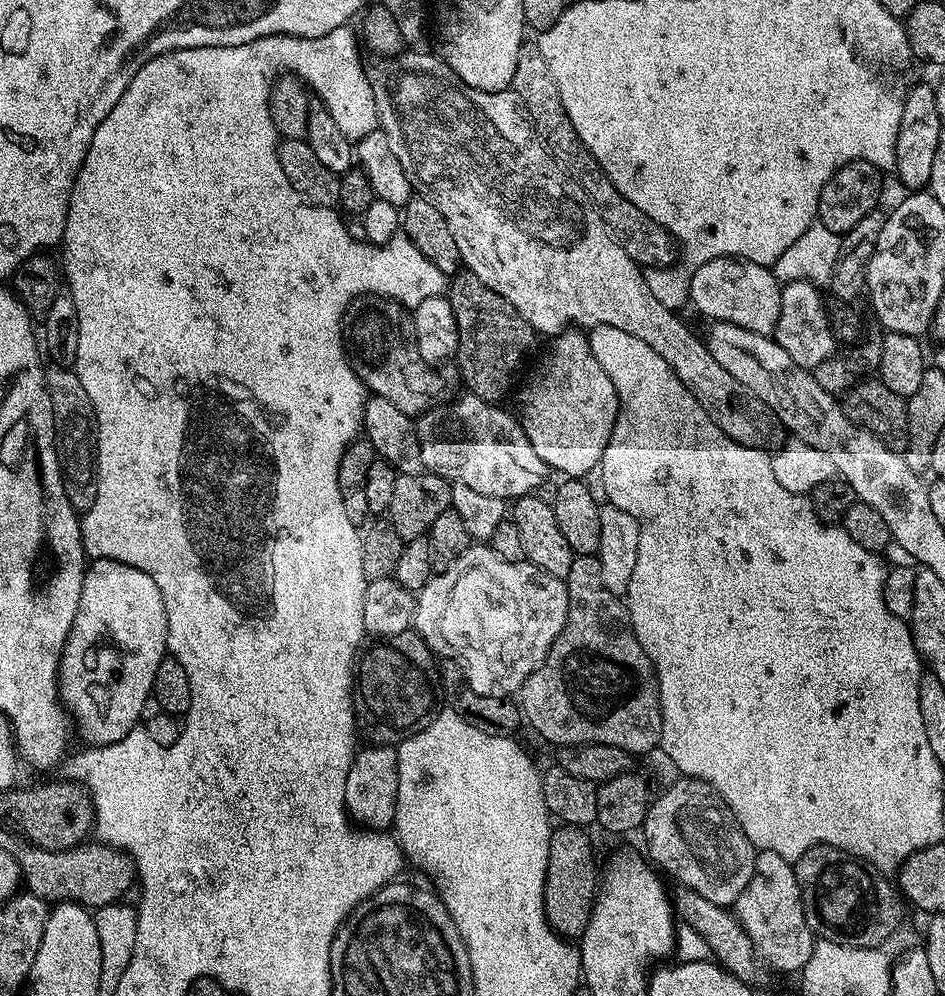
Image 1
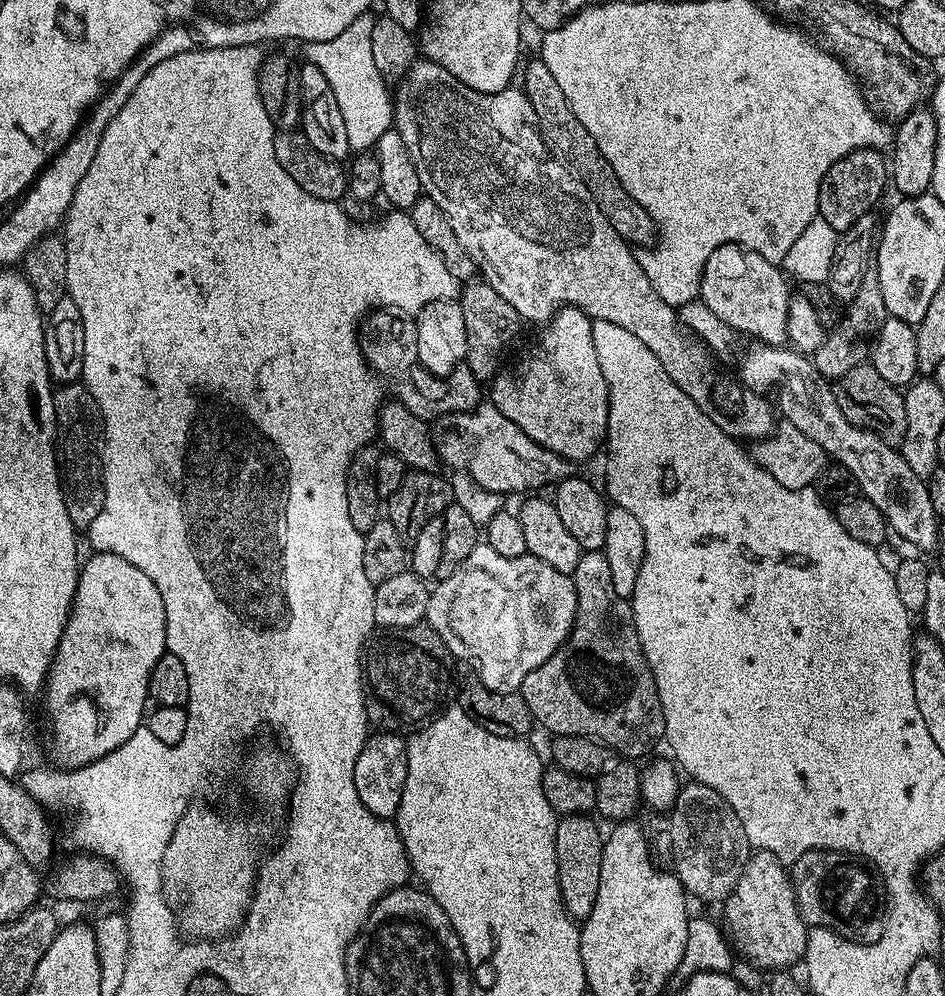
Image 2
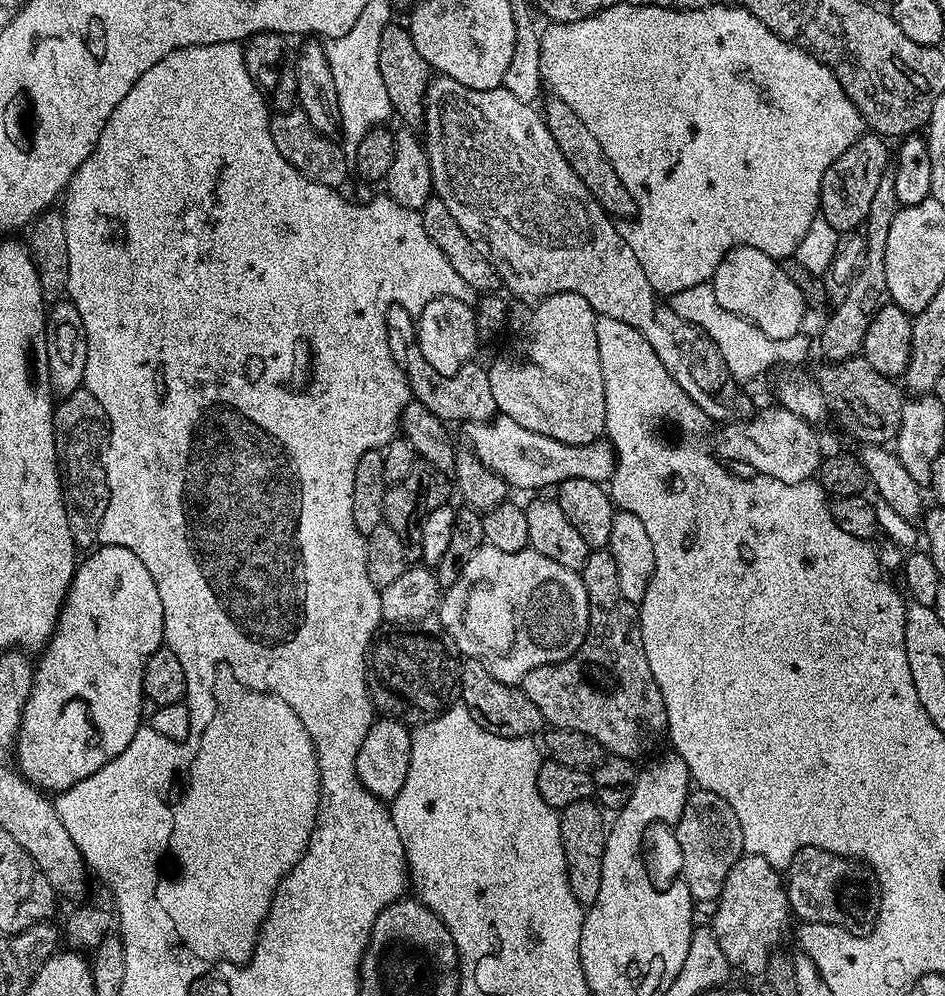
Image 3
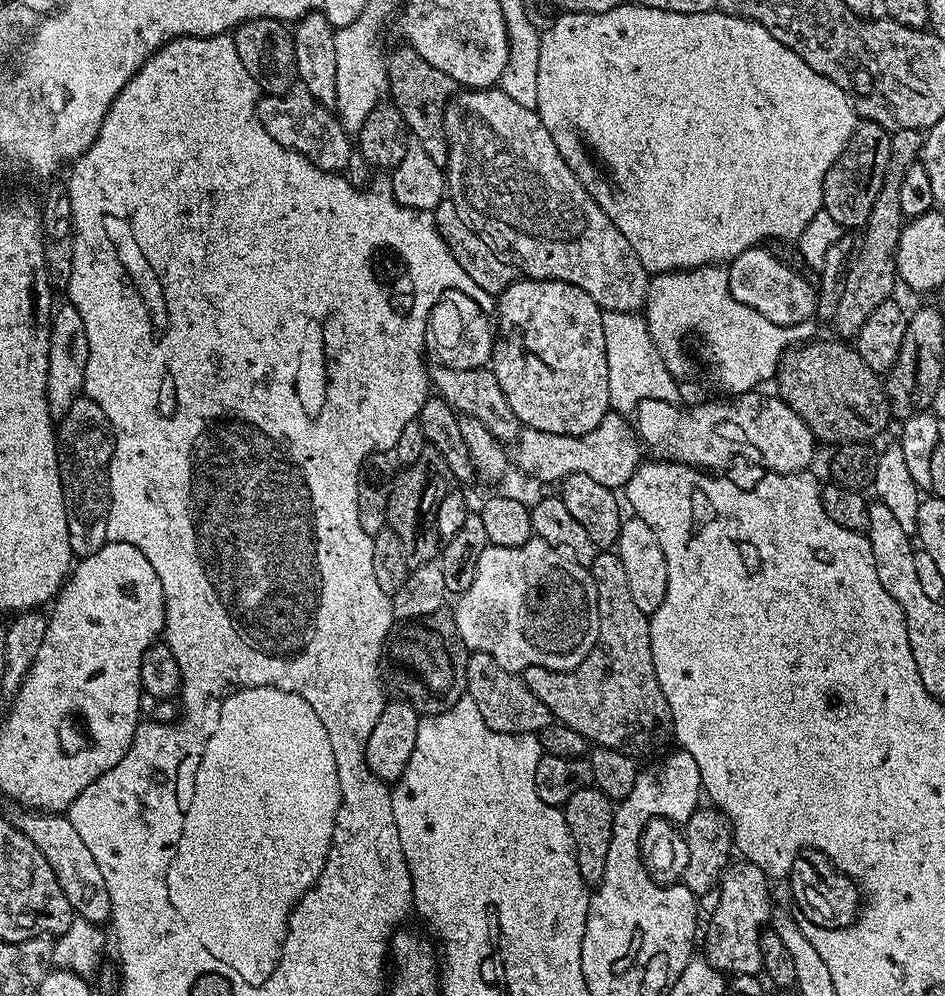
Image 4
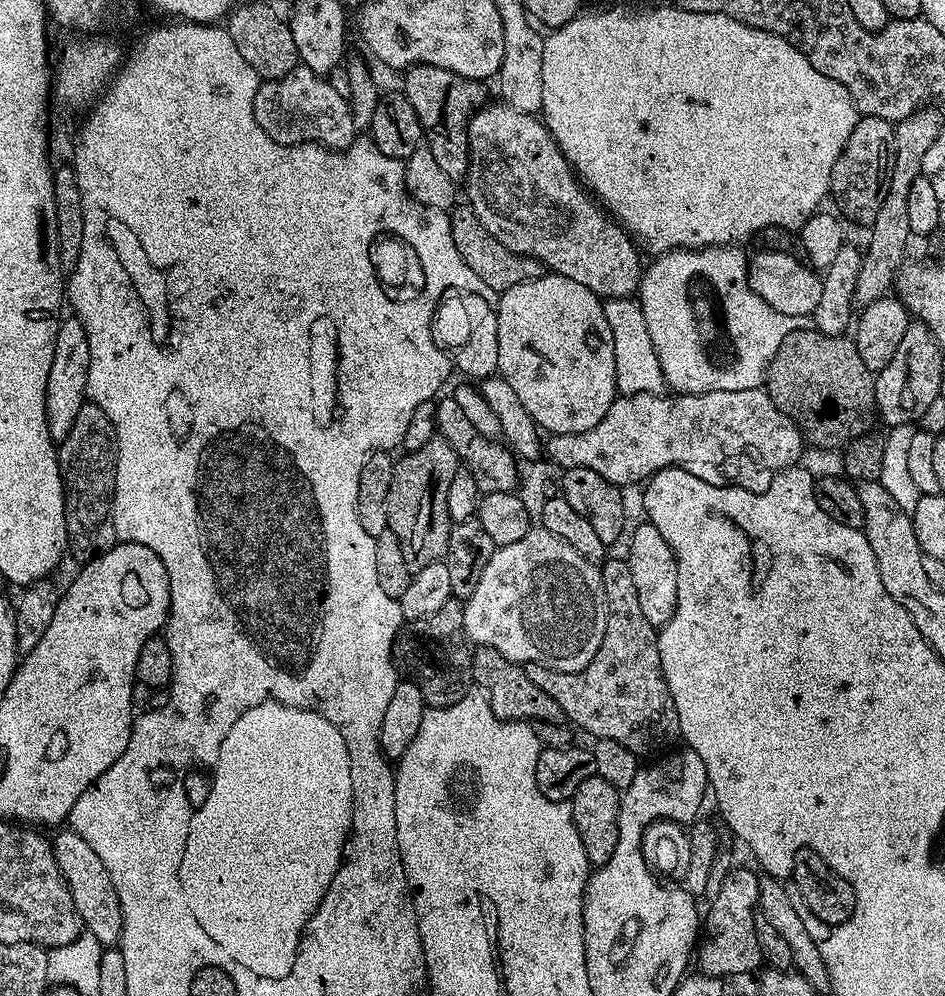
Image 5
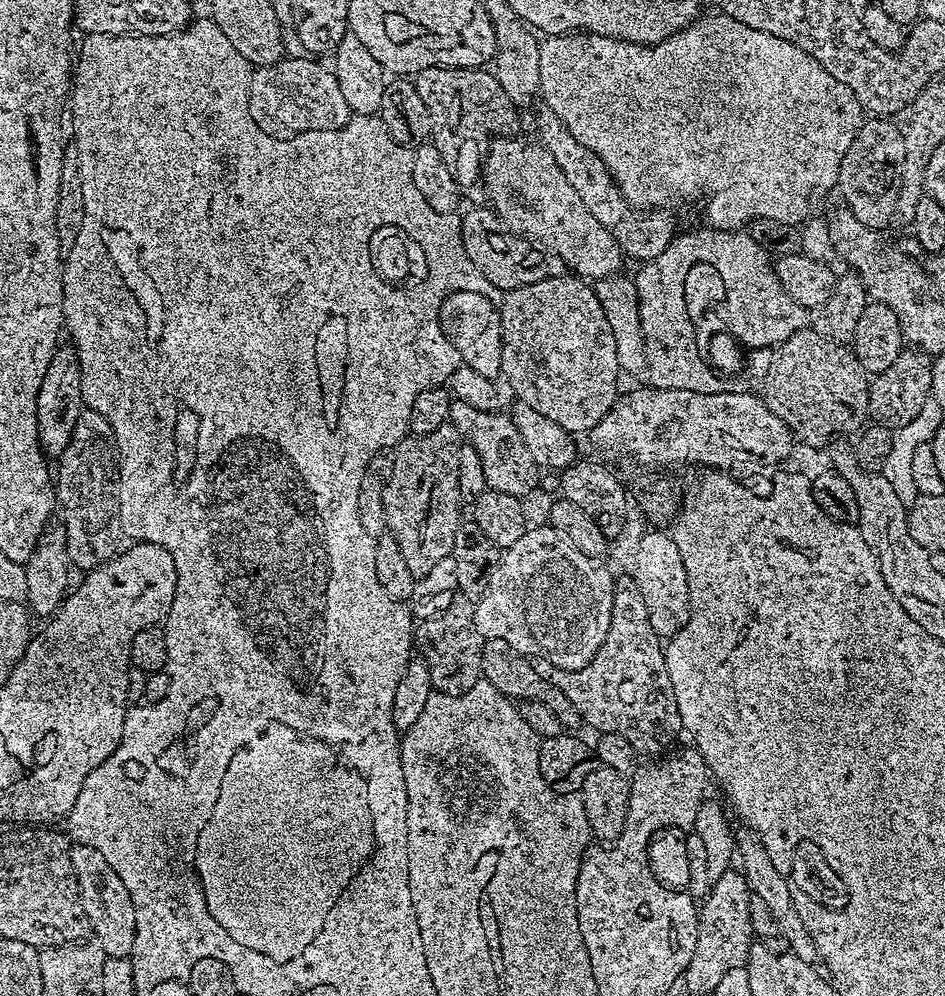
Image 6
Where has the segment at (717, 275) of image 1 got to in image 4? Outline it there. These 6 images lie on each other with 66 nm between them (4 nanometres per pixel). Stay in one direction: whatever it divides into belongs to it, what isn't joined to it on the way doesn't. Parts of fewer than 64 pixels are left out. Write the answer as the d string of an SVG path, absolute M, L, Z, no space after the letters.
M757 246L747 248L742 254L738 254L727 265L728 281L730 282L730 294L738 302L758 310L762 318L770 318L783 328L789 328L795 324L807 324L816 316L817 289L804 276L799 276L788 264L783 264L772 252L767 252L767 247Z

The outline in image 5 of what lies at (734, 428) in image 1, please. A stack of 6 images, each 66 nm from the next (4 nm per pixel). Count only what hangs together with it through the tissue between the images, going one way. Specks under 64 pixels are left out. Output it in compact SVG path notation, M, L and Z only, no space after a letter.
M503 102L489 103L487 106L472 113L468 121L468 171L462 177L462 184L468 187L468 200L472 213L478 218L478 222L494 237L502 246L506 246L512 252L518 252L521 256L531 256L533 260L539 260L541 265L549 273L566 278L574 278L574 282L589 288L595 296L607 298L607 296L628 296L637 291L642 275L642 263L636 253L637 245L633 237L611 215L606 214L605 209L585 189L578 179L572 164L556 145L556 140L548 133L548 128L535 115L527 116L518 110L514 110L509 104Z

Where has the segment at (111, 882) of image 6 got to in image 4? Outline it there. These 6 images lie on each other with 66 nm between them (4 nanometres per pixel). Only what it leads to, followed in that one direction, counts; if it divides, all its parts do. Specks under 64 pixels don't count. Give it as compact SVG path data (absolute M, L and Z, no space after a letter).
M31 810L17 811L17 816L11 817L15 828L22 830L38 850L50 862L50 870L54 870L54 878L58 878L58 886L62 886L62 894L70 898L70 906L77 917L89 920L97 925L107 925L112 919L110 906L110 890L106 890L106 881L102 878L102 870L98 862L94 862L94 854L82 842L78 830L69 822L67 815L58 812L39 813Z

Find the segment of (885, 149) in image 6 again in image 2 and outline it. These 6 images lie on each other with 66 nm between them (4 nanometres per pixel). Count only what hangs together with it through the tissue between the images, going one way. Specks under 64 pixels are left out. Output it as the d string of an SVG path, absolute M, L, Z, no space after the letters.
M859 148L834 162L822 178L818 194L819 215L834 226L837 234L850 230L858 218L869 215L872 207L880 200L880 195L890 184L890 164L883 151L874 148Z

